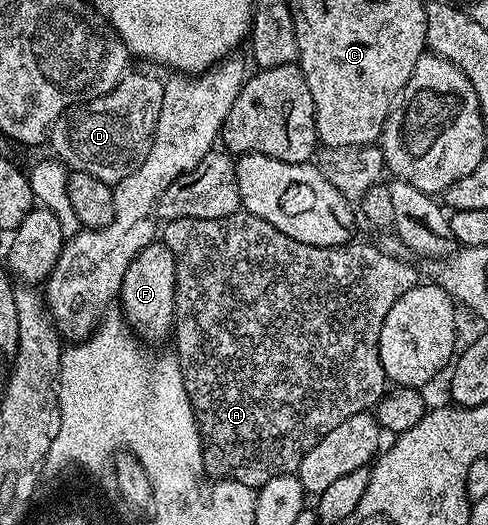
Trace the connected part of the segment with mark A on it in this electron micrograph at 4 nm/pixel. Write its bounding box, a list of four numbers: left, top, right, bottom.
[163,209,419,489]

